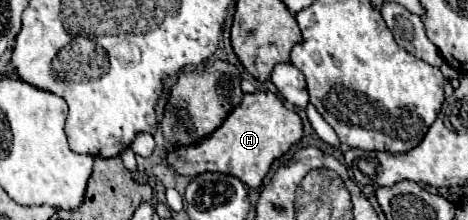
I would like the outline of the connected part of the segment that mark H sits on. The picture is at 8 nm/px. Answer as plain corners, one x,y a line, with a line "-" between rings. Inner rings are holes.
256,91
244,95
240,107
236,107
208,139
200,145
180,147
170,145
166,155
168,167
184,177
196,177
206,171
218,171
226,175
234,175
244,181
248,187
260,187
266,177
270,165
282,157
292,145
302,139
302,119
296,111
288,109
284,101
270,91

